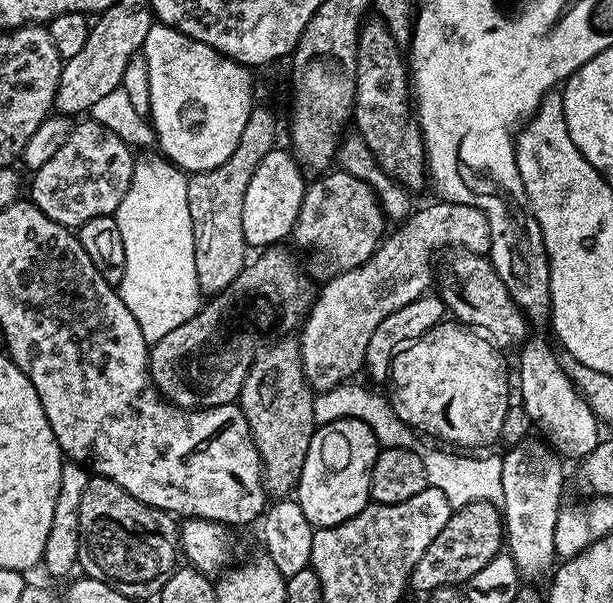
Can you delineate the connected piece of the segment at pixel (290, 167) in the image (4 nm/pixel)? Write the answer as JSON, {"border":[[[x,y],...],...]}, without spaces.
{"border":[[[277,147],[263,156],[258,167],[254,167],[250,184],[246,186],[246,199],[242,199],[242,231],[245,246],[276,247],[283,242],[280,241],[283,237],[293,236],[306,188],[305,170],[295,156],[287,148],[284,149]]]}

